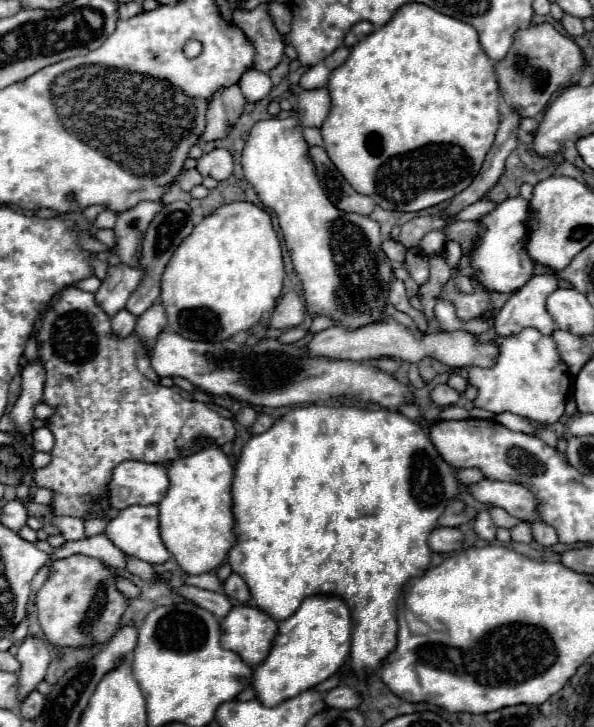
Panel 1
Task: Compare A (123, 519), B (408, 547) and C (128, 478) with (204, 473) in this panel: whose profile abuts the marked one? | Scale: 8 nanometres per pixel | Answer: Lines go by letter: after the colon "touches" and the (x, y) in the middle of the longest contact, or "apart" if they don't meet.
A: touches (160, 534)
B: touches (232, 512)
C: touches (168, 486)

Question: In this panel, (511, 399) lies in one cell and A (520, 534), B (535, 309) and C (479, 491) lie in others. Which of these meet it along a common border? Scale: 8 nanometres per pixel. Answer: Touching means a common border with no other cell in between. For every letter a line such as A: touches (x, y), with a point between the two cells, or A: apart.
A: apart
B: touches (523, 329)
C: apart

